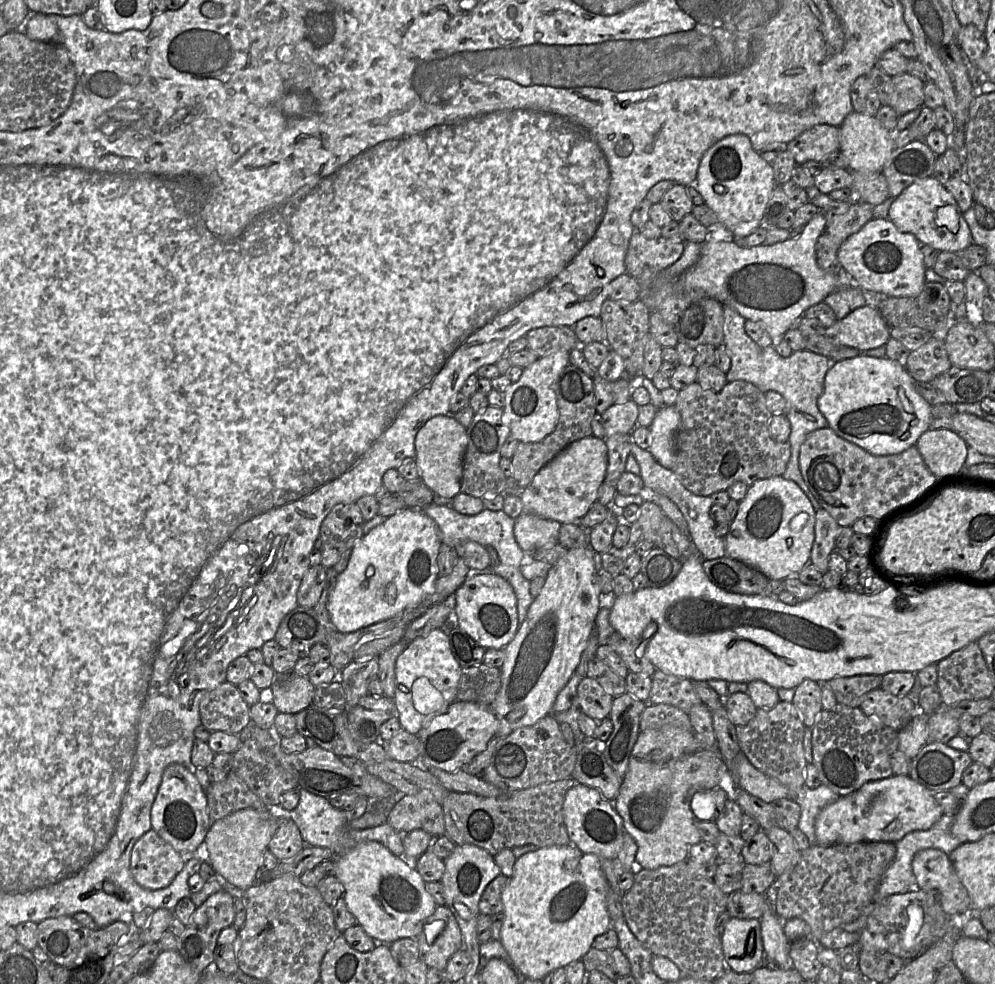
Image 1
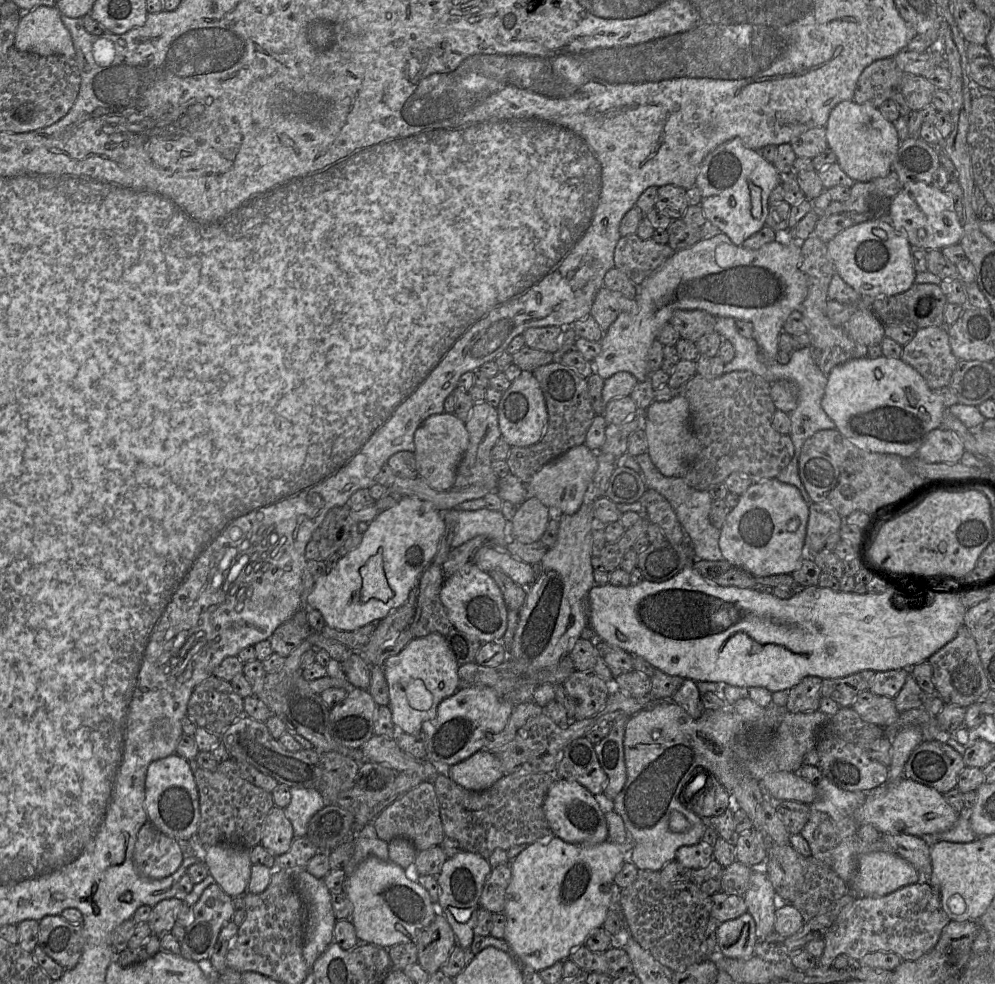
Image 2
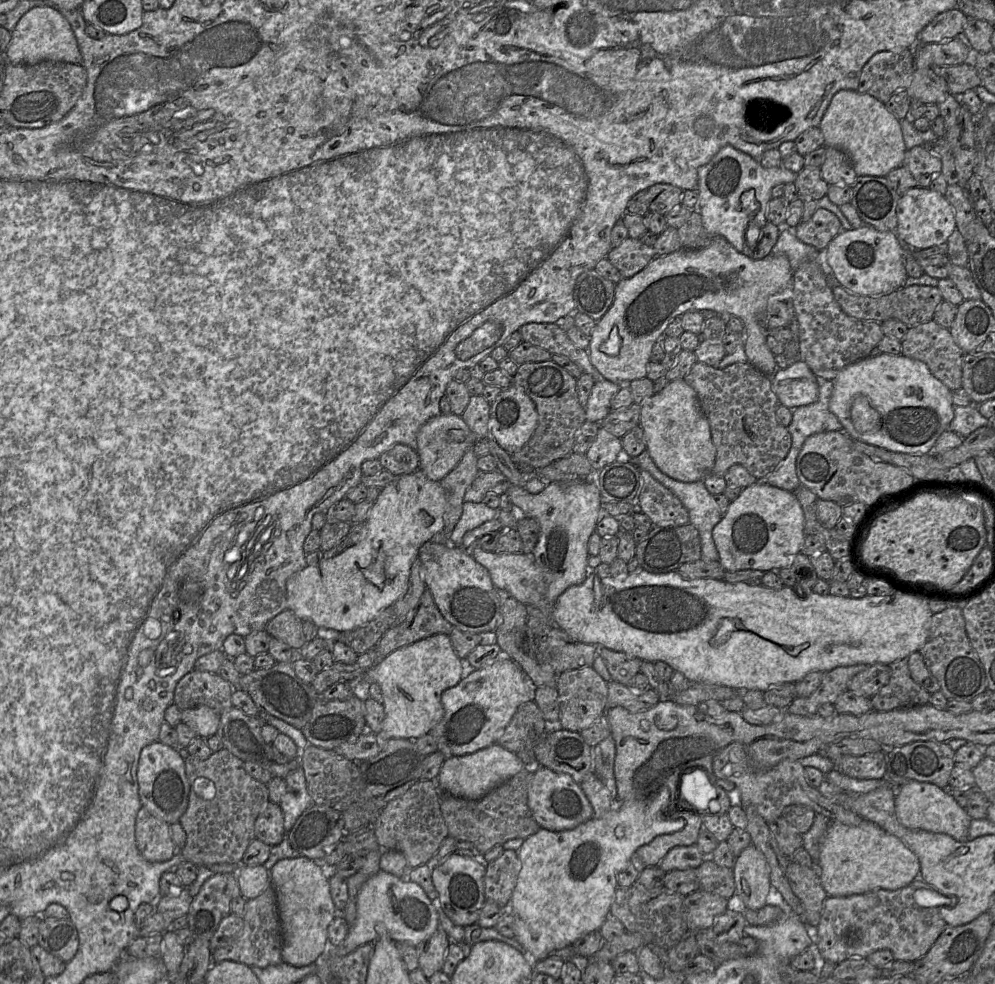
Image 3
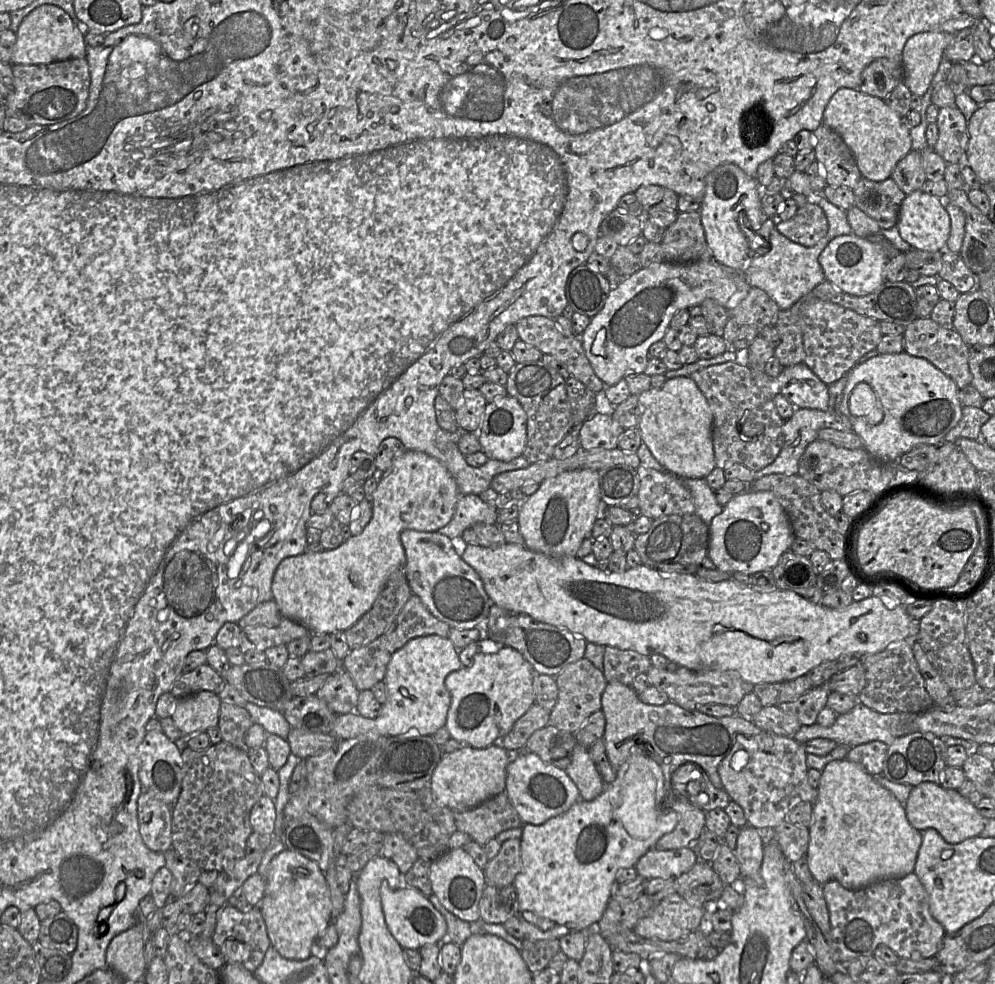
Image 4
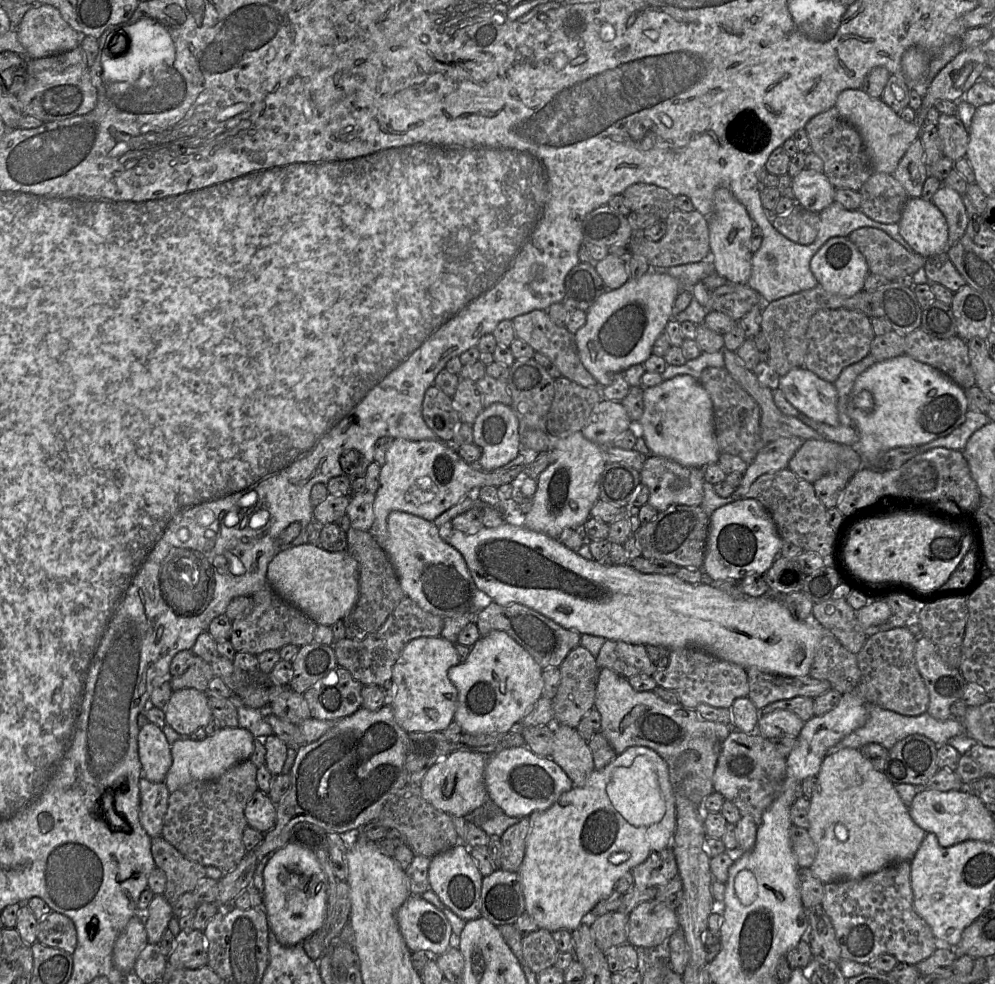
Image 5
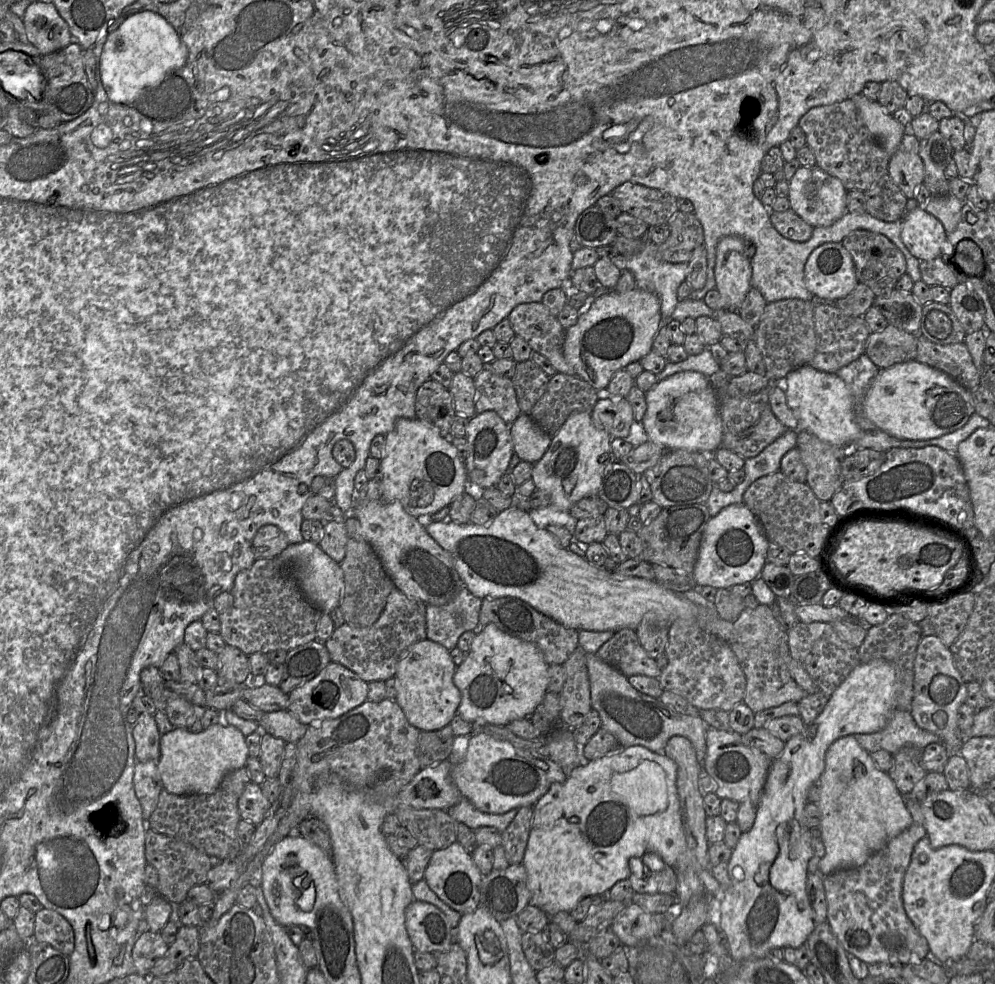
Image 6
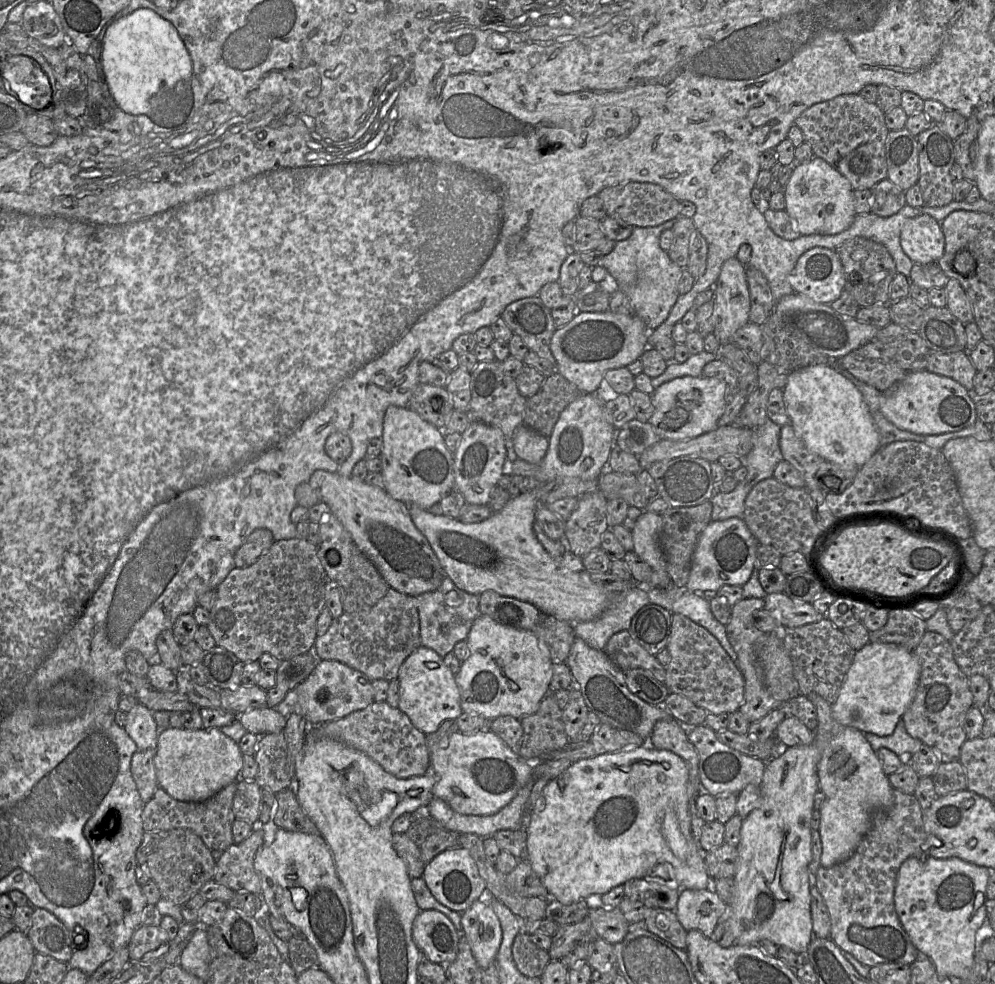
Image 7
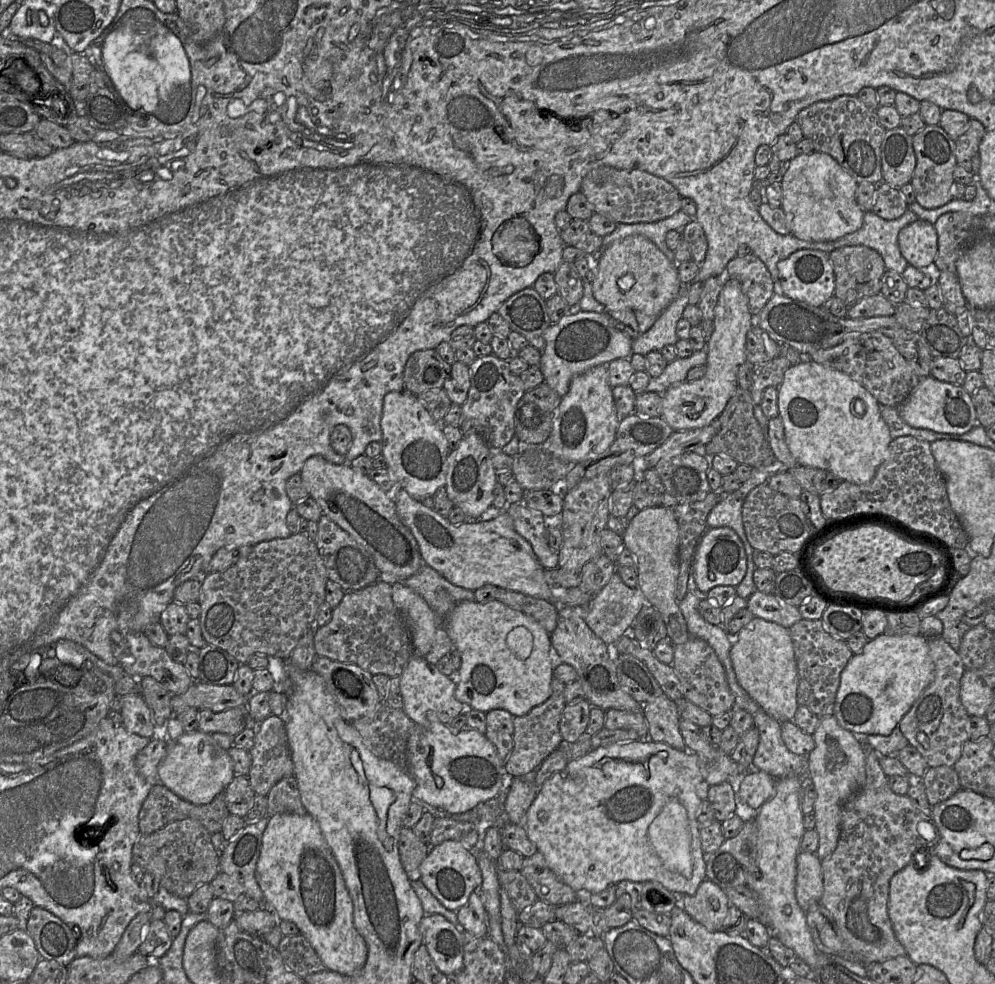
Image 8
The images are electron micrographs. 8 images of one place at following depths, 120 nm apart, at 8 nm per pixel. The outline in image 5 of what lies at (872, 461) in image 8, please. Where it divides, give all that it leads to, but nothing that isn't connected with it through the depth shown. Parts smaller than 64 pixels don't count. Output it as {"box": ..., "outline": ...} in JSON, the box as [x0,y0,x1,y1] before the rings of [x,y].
{"box":[779,367,840,427],"outline":[[[800,367],[780,378],[779,389],[787,401],[805,416],[833,427],[840,425],[834,384]]]}

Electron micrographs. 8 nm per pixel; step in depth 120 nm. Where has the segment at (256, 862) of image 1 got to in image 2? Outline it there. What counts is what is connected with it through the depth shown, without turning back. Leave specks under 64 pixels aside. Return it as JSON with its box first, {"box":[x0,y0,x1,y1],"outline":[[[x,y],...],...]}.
{"box":[204,843,252,897],"outline":[[[219,843],[206,849],[204,863],[216,883],[231,897],[248,891],[252,862],[250,849],[241,845]]]}

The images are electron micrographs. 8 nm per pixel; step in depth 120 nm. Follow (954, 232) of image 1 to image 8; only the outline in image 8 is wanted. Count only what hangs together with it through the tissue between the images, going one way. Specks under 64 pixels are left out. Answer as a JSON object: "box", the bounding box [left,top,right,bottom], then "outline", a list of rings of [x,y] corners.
{"box":[898,219,938,271],"outline":[[[918,219],[898,234],[898,245],[909,265],[928,271],[934,268],[938,253],[938,236],[934,225]]]}

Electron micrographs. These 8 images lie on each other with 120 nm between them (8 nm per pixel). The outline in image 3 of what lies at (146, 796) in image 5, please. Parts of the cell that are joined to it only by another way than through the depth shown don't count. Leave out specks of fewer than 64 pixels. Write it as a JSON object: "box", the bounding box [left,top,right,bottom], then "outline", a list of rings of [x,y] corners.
{"box":[136,807,175,862],"outline":[[[141,807],[136,816],[136,846],[144,859],[165,862],[175,855],[175,844],[170,834],[170,824]]]}

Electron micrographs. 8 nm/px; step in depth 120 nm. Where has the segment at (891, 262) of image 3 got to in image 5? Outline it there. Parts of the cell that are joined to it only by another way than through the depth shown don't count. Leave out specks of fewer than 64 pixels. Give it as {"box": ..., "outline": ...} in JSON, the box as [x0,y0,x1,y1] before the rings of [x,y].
{"box":[810,237,870,297],"outline":[[[847,237],[828,239],[812,257],[810,269],[818,285],[825,291],[841,297],[853,297],[861,292],[870,274],[865,257]]]}

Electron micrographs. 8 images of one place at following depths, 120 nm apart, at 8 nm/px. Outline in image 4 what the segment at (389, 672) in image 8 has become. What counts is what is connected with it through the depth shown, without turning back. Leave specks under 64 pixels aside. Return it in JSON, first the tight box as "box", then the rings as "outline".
{"box":[341,594,450,691],"outline":[[[412,594],[392,624],[369,644],[351,649],[341,660],[341,668],[349,673],[359,691],[371,689],[377,682],[384,680],[392,655],[409,640],[431,634],[448,637],[450,630],[447,623],[433,616],[421,599]]]}

